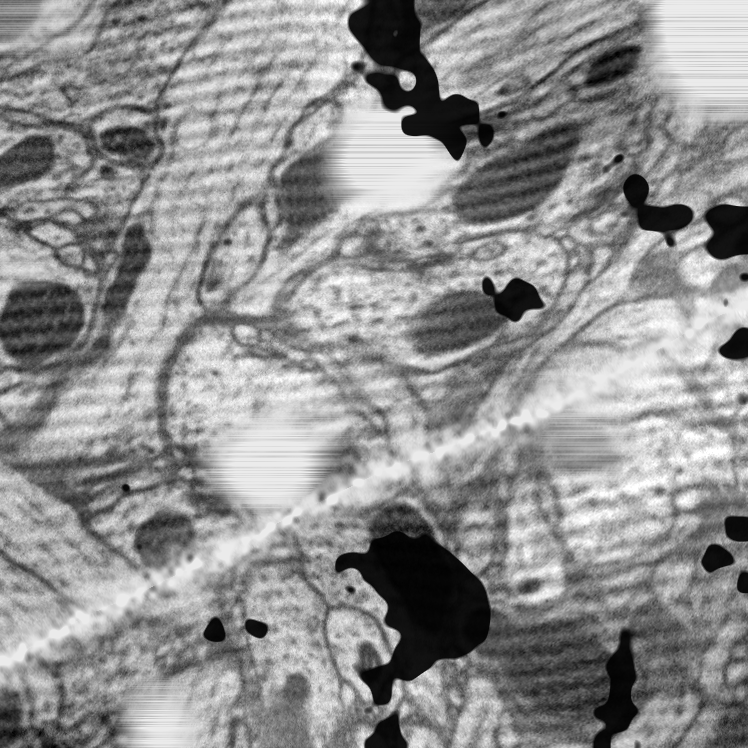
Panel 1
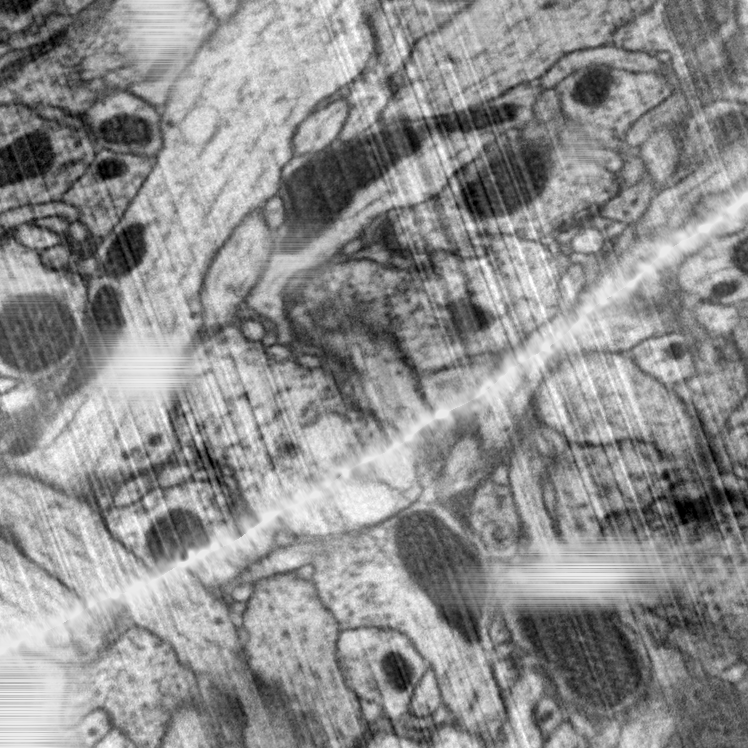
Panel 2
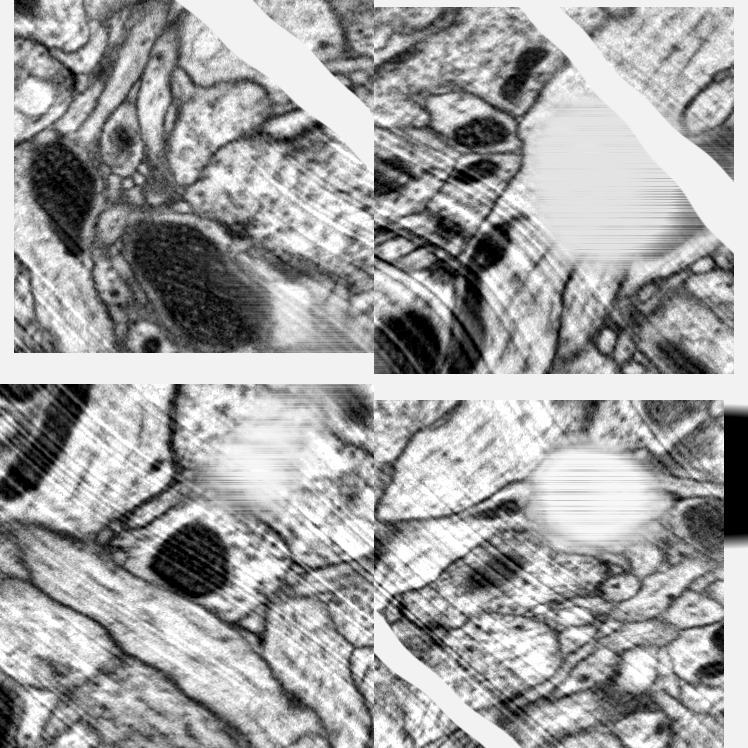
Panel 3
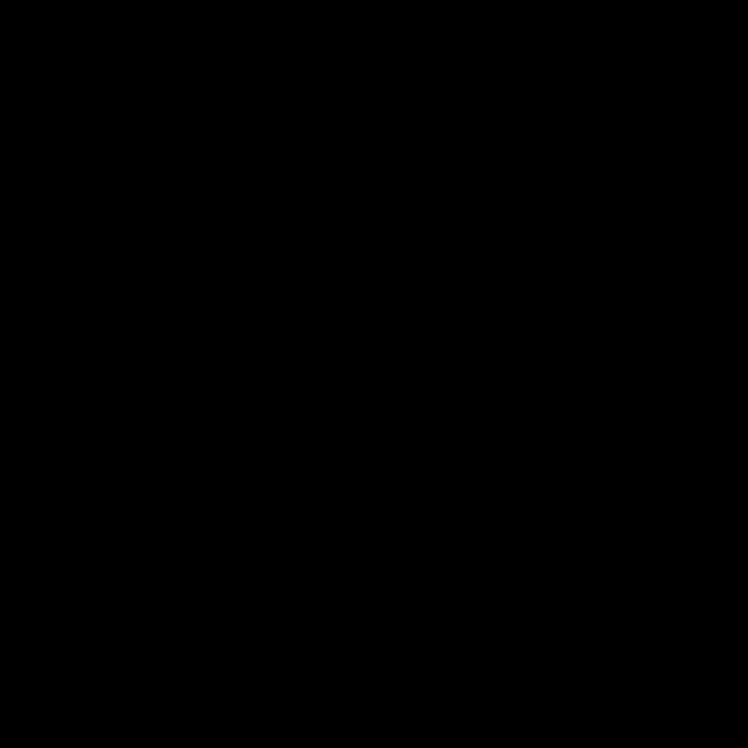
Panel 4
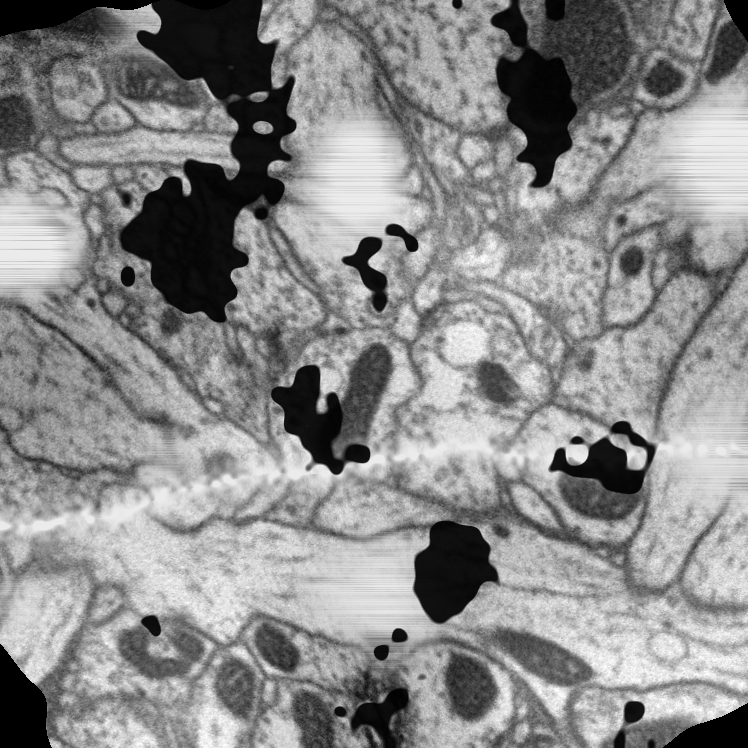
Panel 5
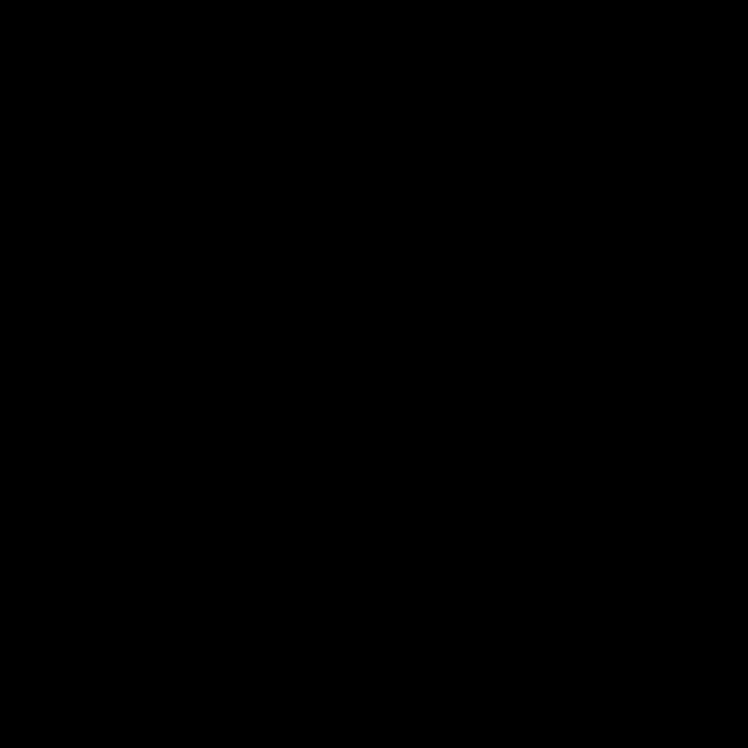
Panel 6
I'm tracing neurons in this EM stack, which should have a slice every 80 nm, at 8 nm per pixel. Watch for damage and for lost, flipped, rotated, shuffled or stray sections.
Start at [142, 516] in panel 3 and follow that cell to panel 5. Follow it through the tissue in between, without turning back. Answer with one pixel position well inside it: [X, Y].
[528, 502]

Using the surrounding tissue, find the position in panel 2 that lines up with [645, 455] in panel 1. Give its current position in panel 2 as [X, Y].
[626, 471]

